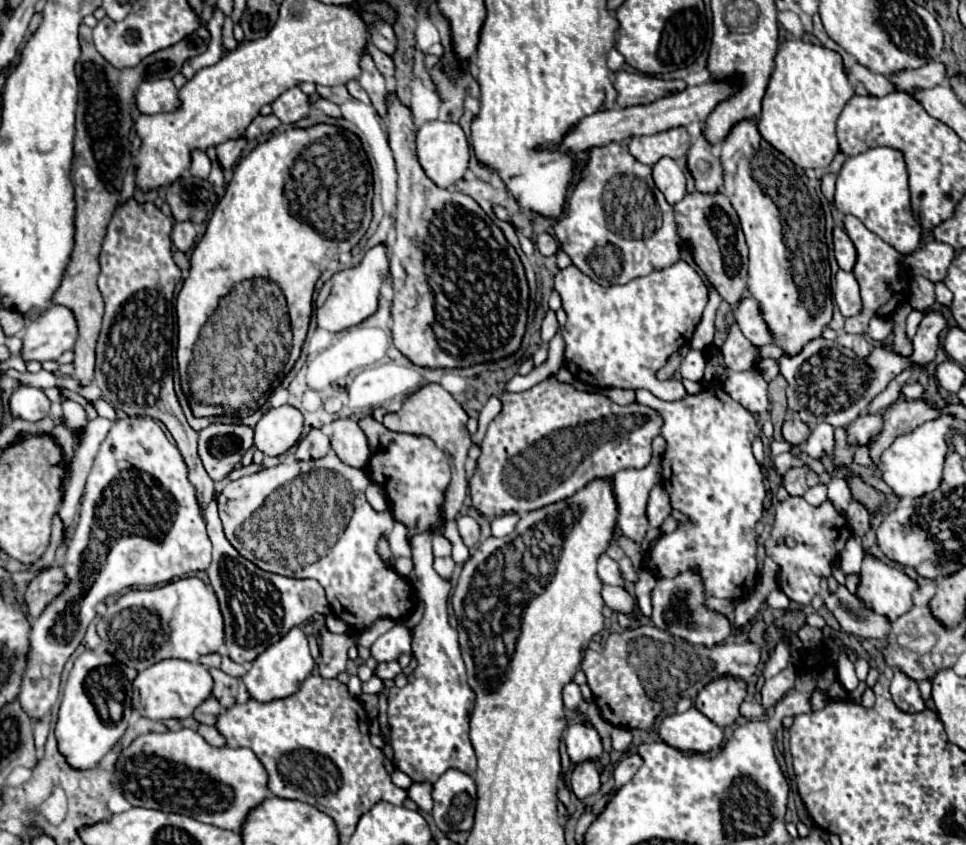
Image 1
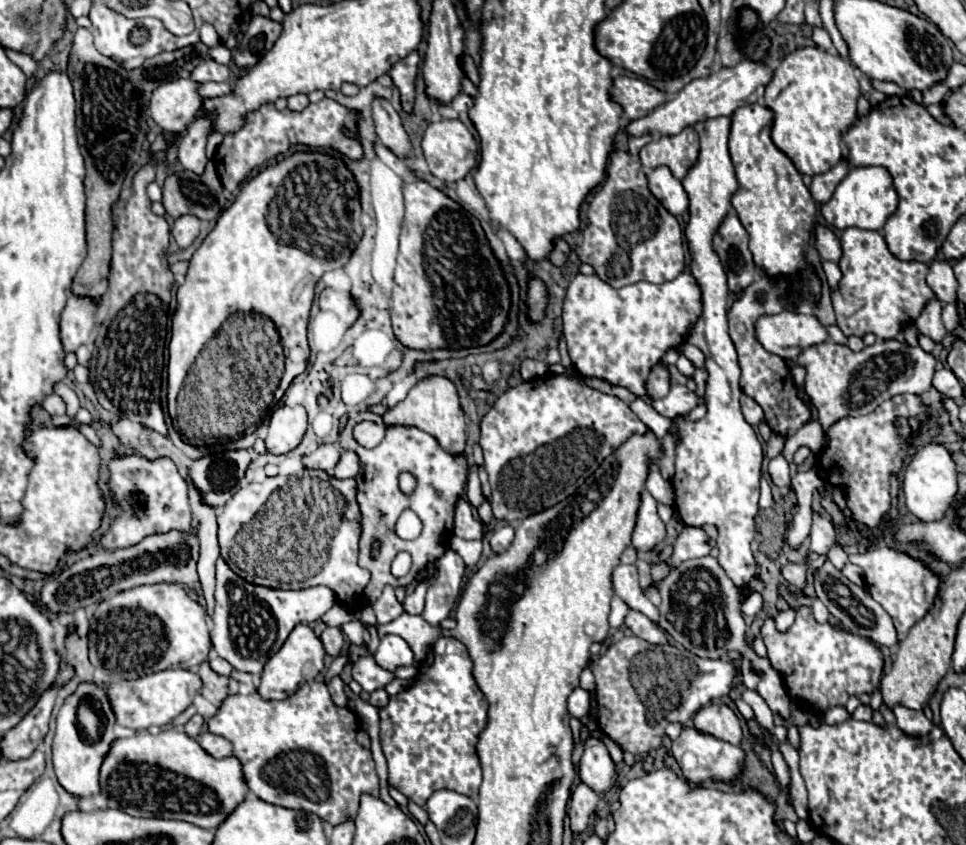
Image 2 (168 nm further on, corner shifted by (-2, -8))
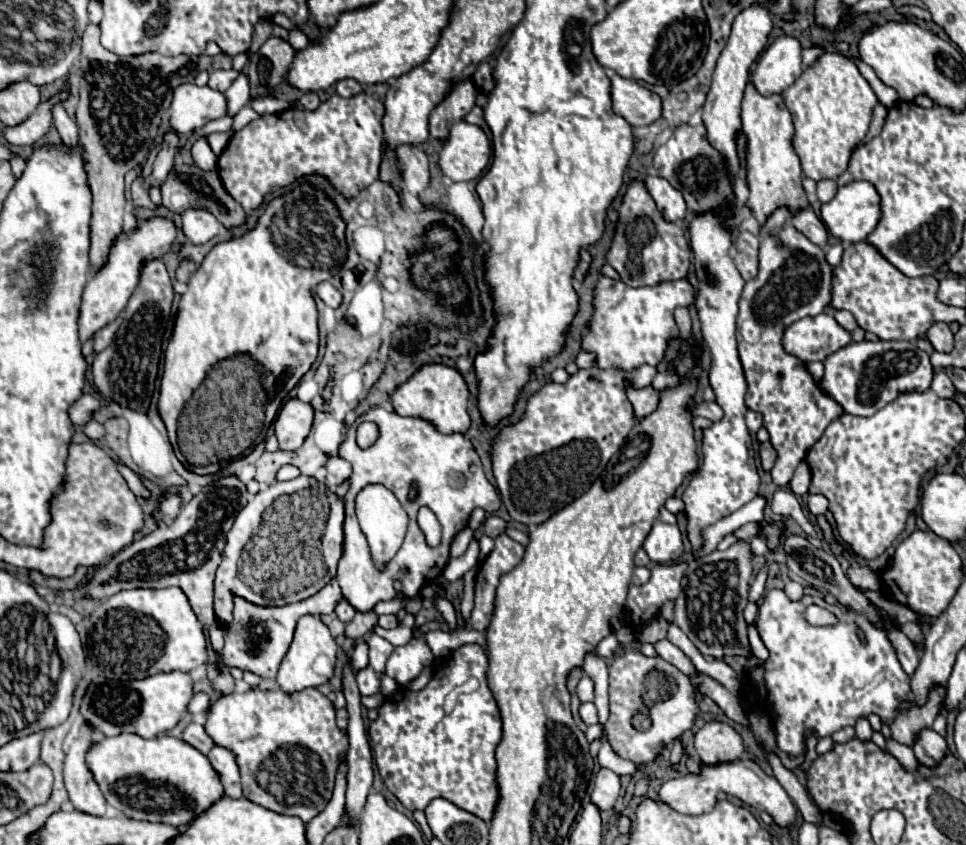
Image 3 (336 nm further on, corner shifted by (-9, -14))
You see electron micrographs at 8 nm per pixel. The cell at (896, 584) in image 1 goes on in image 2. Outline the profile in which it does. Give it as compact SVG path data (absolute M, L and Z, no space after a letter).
M888 546L874 548L864 554L852 554L850 562L858 564L862 568L868 592L890 614L890 618L894 620L894 626L900 634L908 632L910 626L914 622L922 620L926 610L930 610L930 602L934 602L934 598L936 598L940 580L928 568L924 568L922 562L916 562L914 558L900 554Z

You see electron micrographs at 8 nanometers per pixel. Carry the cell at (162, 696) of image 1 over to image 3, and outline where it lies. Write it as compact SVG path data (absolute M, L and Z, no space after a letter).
M185 672L153 674L143 680L127 680L127 682L97 676L89 684L81 700L79 712L83 720L103 736L133 732L139 734L141 738L155 738L171 730L181 720L191 698L193 698L193 680Z

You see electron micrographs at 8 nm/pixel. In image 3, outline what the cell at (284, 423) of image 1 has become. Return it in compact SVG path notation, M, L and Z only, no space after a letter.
M291 398L281 408L275 422L275 436L281 450L297 450L307 438L313 424L313 406Z

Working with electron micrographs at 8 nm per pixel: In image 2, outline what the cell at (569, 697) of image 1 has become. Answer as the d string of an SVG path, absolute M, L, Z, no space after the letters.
M576 688L570 696L568 696L568 712L574 718L584 718L590 712L590 692Z

